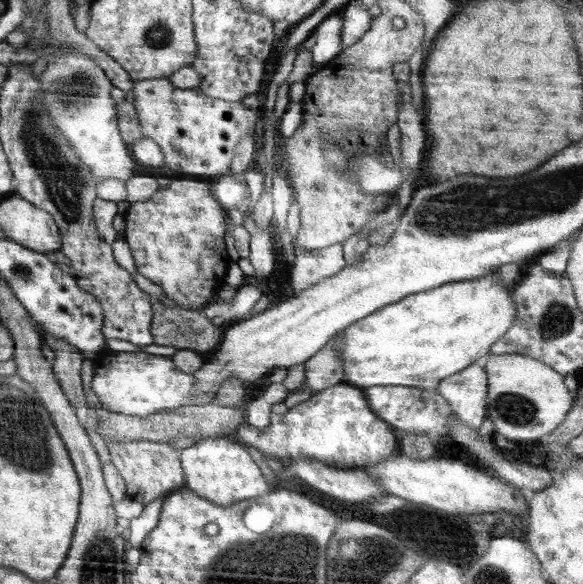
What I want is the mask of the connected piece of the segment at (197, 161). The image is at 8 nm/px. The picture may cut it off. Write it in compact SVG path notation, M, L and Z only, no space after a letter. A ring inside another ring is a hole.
M163 79L133 80L133 95L135 96L135 111L139 118L139 128L143 138L151 138L164 153L165 167L177 173L194 175L197 179L210 180L220 175L229 175L231 162L236 153L236 145L243 136L253 135L258 114L248 109L242 101L239 103L228 100L213 99L204 92L196 89L179 89L169 81Z

